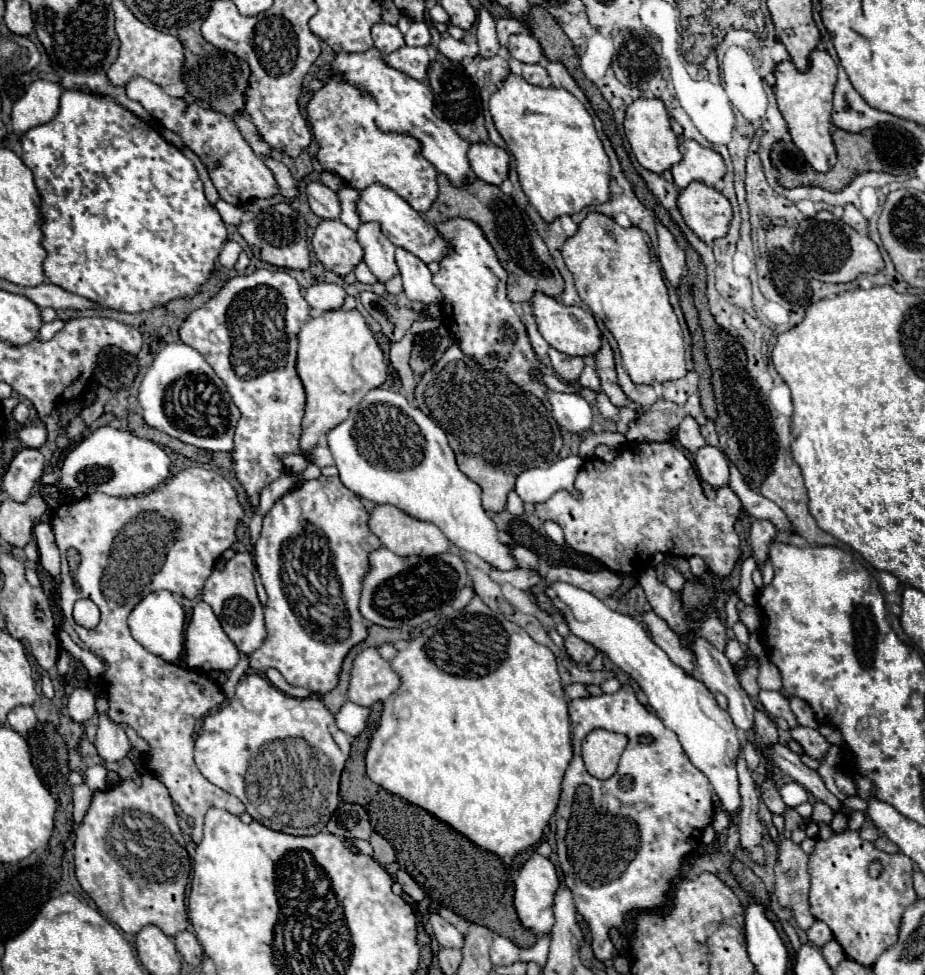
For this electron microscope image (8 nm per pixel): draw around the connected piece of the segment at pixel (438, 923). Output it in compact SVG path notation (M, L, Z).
M432 914L430 916L430 924L432 924L434 936L440 942L440 946L444 946L444 948L462 948L464 946L464 934L460 934L440 914Z

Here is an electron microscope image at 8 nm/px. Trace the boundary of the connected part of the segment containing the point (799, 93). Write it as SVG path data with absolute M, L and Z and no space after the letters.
M814 50L810 58L810 68L806 72L798 72L792 62L780 62L774 70L776 86L774 94L778 100L778 108L788 122L790 136L794 144L802 150L806 162L816 172L828 172L836 164L836 148L832 142L832 94L836 86L836 64L832 56L824 50Z

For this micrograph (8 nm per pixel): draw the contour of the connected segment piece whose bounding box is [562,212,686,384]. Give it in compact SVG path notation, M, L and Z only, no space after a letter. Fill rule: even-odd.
M598 212L588 214L578 232L562 246L580 298L616 338L624 370L636 384L662 384L684 378L686 372L682 330L670 306L660 264L656 264L650 248L650 236L644 230L622 228Z

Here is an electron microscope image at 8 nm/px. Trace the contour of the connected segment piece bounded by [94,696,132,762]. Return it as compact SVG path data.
M96 698L96 710L98 710L98 732L94 738L94 746L98 756L104 762L118 762L122 760L128 750L132 748L126 732L122 726L114 726L108 718L108 700L106 698Z

